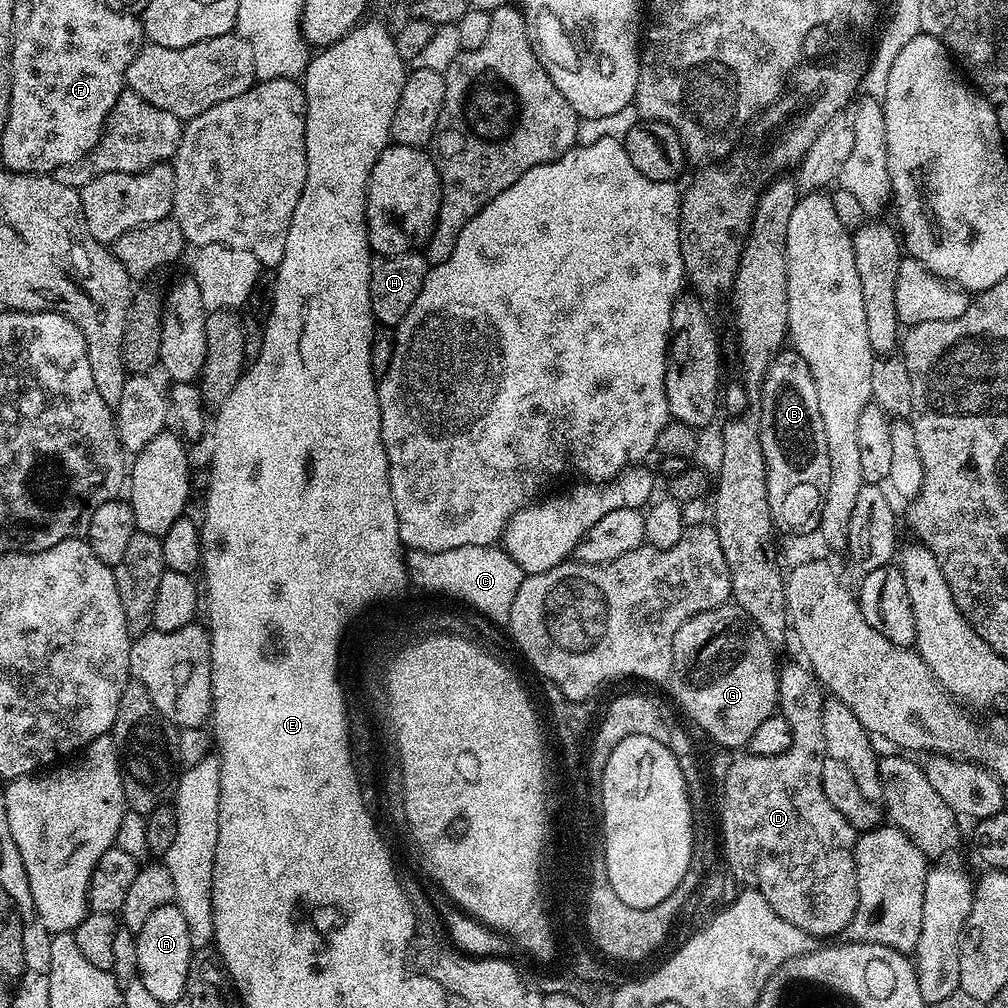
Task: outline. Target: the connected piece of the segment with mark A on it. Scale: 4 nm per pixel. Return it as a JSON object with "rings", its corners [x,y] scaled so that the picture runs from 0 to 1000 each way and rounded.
{"rings":[[[175,896],[157,899],[149,911],[145,911],[141,923],[135,926],[137,938],[137,970],[161,998],[169,998],[183,987],[188,950],[192,943],[188,935],[188,923],[185,923],[185,911]]]}

